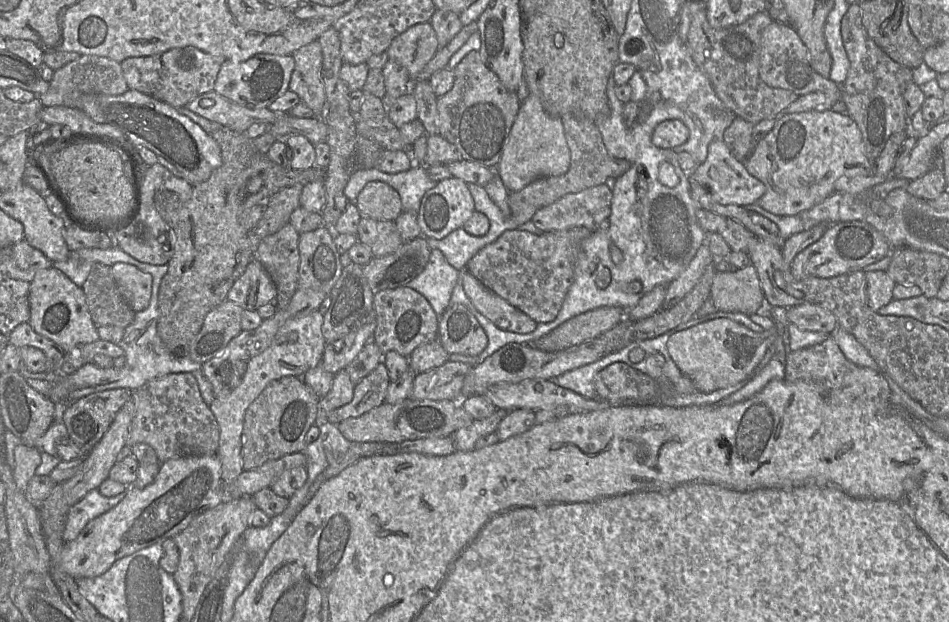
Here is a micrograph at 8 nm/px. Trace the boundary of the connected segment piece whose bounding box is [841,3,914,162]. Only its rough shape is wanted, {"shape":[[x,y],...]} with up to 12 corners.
{"shape":[[859,3],[841,20],[841,86],[867,158],[905,130],[912,69],[868,35]]}

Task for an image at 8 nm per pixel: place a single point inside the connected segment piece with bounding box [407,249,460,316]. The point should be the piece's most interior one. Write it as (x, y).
(436, 282)

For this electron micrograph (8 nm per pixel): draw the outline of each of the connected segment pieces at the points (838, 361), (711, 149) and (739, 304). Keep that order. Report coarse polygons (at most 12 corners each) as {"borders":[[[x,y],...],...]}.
{"borders":[[[833,336],[790,351],[785,380],[831,405],[890,403],[881,372],[849,361]],[[709,144],[691,178],[721,205],[754,204],[766,186],[731,154]],[[752,263],[717,271],[717,311],[754,314],[764,293]]]}

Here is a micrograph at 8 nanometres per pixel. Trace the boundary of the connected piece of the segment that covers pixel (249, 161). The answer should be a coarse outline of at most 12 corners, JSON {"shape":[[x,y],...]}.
{"shape":[[246,132],[222,163],[155,207],[173,231],[157,333],[189,356],[254,259],[250,210],[324,178],[277,165]]}

